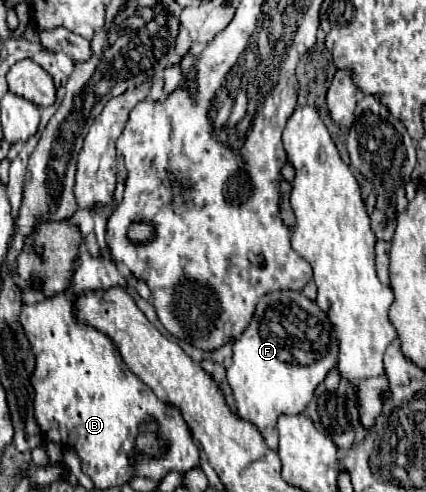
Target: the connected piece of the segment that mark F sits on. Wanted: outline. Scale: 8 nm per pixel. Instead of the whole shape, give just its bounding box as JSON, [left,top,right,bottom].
[228,290,338,450]

